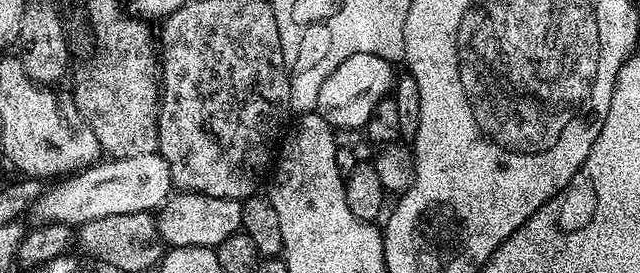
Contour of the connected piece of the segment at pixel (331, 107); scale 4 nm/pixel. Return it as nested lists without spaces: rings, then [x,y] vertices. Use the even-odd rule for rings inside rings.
[[[353,53],[353,57],[341,61],[341,65],[337,65],[325,77],[317,97],[317,114],[332,129],[339,129],[339,127],[366,128],[377,101],[384,99],[388,92],[392,90],[391,67],[392,64],[388,60],[376,55]]]

